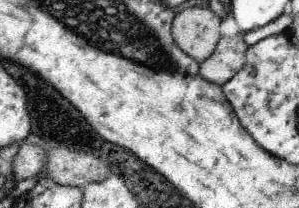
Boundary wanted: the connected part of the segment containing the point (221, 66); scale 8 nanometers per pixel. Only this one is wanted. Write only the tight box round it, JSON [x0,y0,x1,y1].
[200,32,248,86]

